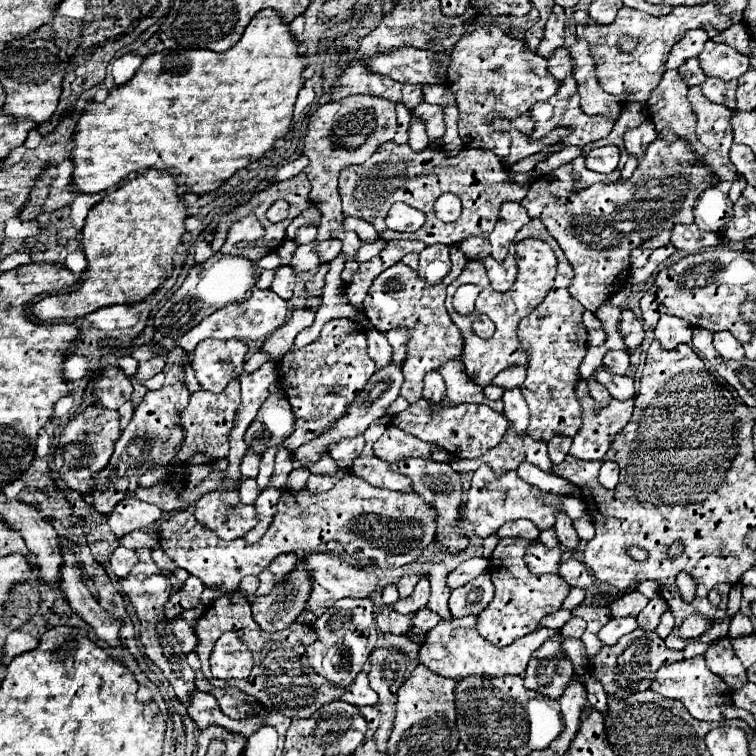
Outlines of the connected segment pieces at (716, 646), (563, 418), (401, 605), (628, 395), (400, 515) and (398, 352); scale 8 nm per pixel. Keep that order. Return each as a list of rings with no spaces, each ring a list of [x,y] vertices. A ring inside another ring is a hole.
[[[722,637],[718,641],[714,641],[708,651],[704,653],[704,659],[712,672],[718,677],[724,677],[728,687],[730,687],[730,693],[736,693],[738,689],[744,687],[744,681],[746,679],[746,669],[744,665],[734,657],[734,651],[732,651],[732,643]]]
[[[532,219],[524,231],[518,231],[513,244],[516,245],[526,237],[538,237],[546,241],[558,257],[558,273],[554,279],[554,287],[546,295],[546,299],[528,315],[520,321],[518,335],[522,341],[522,347],[528,351],[528,375],[526,381],[522,383],[522,393],[524,399],[530,407],[530,423],[528,423],[528,435],[532,439],[542,439],[548,441],[554,435],[566,435],[574,437],[580,427],[582,427],[582,405],[576,397],[576,385],[582,379],[580,377],[580,365],[586,357],[588,349],[588,329],[582,323],[582,313],[586,311],[568,295],[568,283],[572,279],[572,267],[564,259],[564,253],[560,251],[558,243],[548,235],[546,227],[538,221]]]
[[[422,577],[418,581],[418,585],[414,587],[414,593],[404,599],[404,601],[398,601],[396,605],[392,605],[396,611],[400,613],[414,613],[418,609],[424,609],[426,603],[428,603],[428,595],[430,595],[430,581],[426,577]]]
[[[598,367],[594,377],[608,389],[614,399],[632,399],[634,397],[634,381],[630,377],[612,375],[606,367]]]
[[[348,473],[344,479],[340,479],[330,491],[320,493],[320,495],[308,495],[308,491],[284,491],[278,513],[268,527],[266,535],[258,543],[246,543],[244,539],[236,541],[224,541],[220,539],[212,529],[204,529],[206,525],[198,523],[194,513],[188,511],[174,511],[166,521],[160,523],[160,547],[162,551],[180,567],[186,569],[190,575],[198,577],[204,587],[212,589],[226,589],[226,591],[236,591],[240,585],[240,579],[246,575],[260,575],[276,555],[282,551],[308,551],[316,549],[318,545],[324,545],[328,541],[338,541],[346,547],[346,551],[354,557],[358,557],[360,563],[372,561],[378,565],[378,569],[396,569],[404,567],[412,561],[416,561],[422,551],[434,541],[434,511],[428,507],[416,493],[398,493],[398,491],[388,491],[388,489],[376,489],[364,479]]]
[[[392,329],[386,333],[392,349],[394,349],[394,363],[404,363],[406,359],[406,343],[410,341],[410,333],[406,329]]]

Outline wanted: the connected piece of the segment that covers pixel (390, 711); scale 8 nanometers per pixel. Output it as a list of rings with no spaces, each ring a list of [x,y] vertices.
[[[374,649],[370,655],[370,685],[372,689],[378,693],[378,711],[382,713],[380,717],[380,725],[376,729],[376,745],[386,753],[386,741],[388,735],[392,731],[394,725],[394,717],[396,717],[396,697],[398,697],[398,689],[404,683],[404,675],[408,671],[408,659],[404,653],[400,653],[398,649]]]

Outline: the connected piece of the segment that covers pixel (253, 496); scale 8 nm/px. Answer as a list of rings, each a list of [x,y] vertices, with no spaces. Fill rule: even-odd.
[[[246,479],[240,489],[238,489],[238,495],[240,495],[240,501],[246,503],[246,505],[254,505],[254,501],[258,499],[260,495],[260,489],[256,485],[256,479]]]

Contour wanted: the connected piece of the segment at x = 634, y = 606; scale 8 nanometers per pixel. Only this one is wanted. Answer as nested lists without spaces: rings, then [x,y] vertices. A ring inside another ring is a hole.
[[[632,591],[624,597],[618,599],[618,603],[614,603],[610,607],[612,615],[638,615],[648,603],[648,597],[644,597],[640,591]]]

